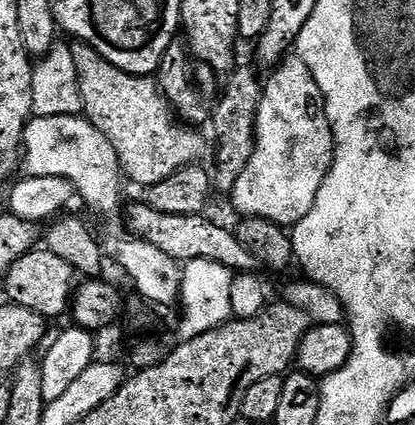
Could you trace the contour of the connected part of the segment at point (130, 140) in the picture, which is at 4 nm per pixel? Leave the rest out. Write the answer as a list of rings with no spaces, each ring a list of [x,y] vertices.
[[[91,47],[83,51],[78,57],[78,71],[87,108],[92,108],[93,118],[107,126],[106,132],[116,145],[127,178],[129,175],[138,184],[151,187],[162,183],[162,179],[170,179],[174,171],[201,160],[200,156],[208,149],[207,139],[174,115],[174,106],[161,90],[159,80],[127,73]]]

